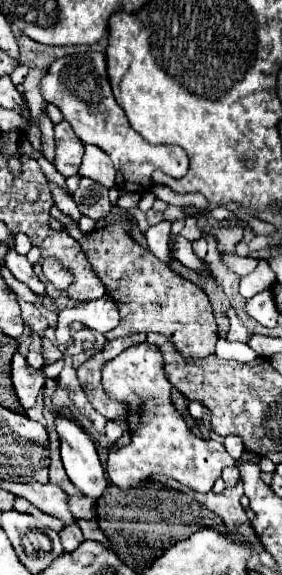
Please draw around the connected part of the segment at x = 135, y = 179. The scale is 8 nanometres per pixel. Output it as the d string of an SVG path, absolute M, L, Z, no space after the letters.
M86 51L76 55L66 55L50 65L50 69L40 79L40 93L46 103L56 105L64 119L72 125L72 131L82 143L92 143L110 155L116 167L116 185L126 191L144 193L152 185L152 171L160 169L166 175L180 179L188 171L188 155L178 145L152 145L142 135L138 135L126 121L126 113L114 101L104 53Z

